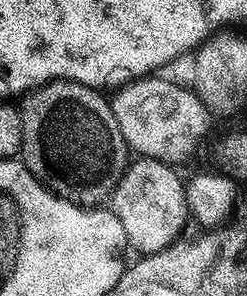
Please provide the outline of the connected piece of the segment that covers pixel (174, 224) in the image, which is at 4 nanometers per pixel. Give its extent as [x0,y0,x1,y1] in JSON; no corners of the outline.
[108,156,188,255]

